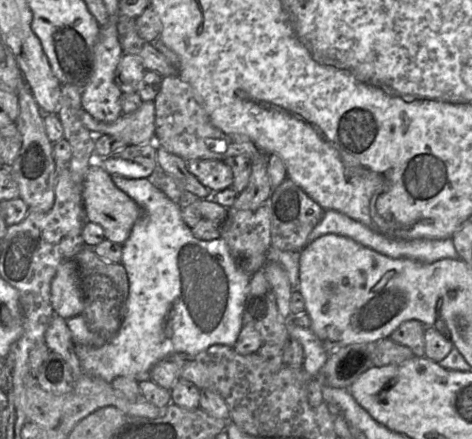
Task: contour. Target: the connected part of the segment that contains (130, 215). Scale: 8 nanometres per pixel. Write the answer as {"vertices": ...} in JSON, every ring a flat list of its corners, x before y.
{"vertices":[[97,161,90,165,86,173,81,194,87,221,100,225,107,240,123,245,128,239,132,227,142,215,140,207,114,185,111,176]]}

